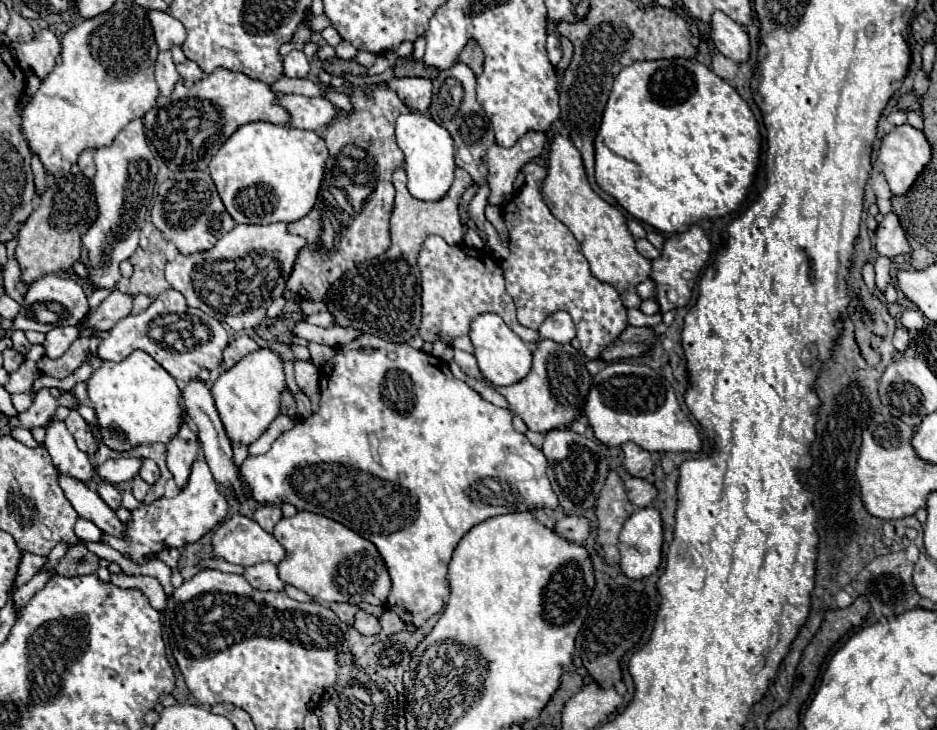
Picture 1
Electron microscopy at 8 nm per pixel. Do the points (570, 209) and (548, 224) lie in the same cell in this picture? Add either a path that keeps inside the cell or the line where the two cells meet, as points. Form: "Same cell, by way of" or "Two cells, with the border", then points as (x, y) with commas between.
Two cells, with the border (546, 167), (546, 176), (541, 190), (543, 200), (551, 214), (573, 232), (577, 242), (580, 244), (580, 251), (583, 251), (589, 263)

